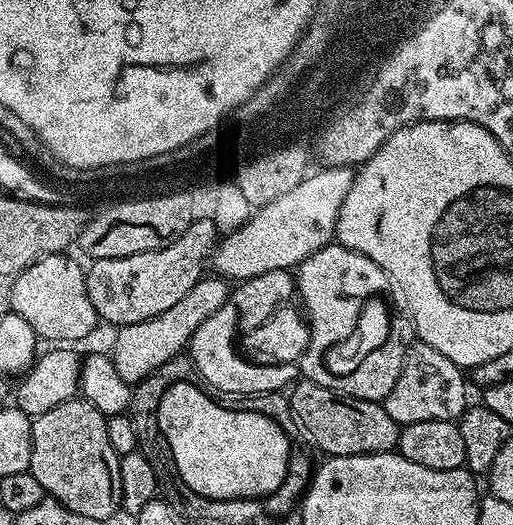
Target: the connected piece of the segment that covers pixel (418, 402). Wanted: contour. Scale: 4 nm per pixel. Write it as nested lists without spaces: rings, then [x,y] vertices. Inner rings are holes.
[[[414,344],[405,355],[405,365],[401,368],[395,387],[391,387],[391,391],[385,396],[383,404],[387,415],[391,415],[391,419],[395,419],[402,427],[411,423],[423,423],[423,419],[457,421],[467,408],[467,400],[465,401],[467,377],[461,373],[464,373],[462,366],[451,363],[447,355],[439,355],[439,351],[435,351],[429,345]]]

